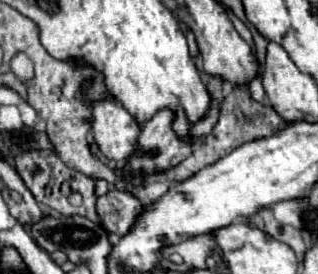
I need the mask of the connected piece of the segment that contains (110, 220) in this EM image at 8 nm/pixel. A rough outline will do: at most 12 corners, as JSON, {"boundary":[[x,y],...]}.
{"boundary":[[129,192],[97,198],[103,228],[125,236],[143,206]]}

